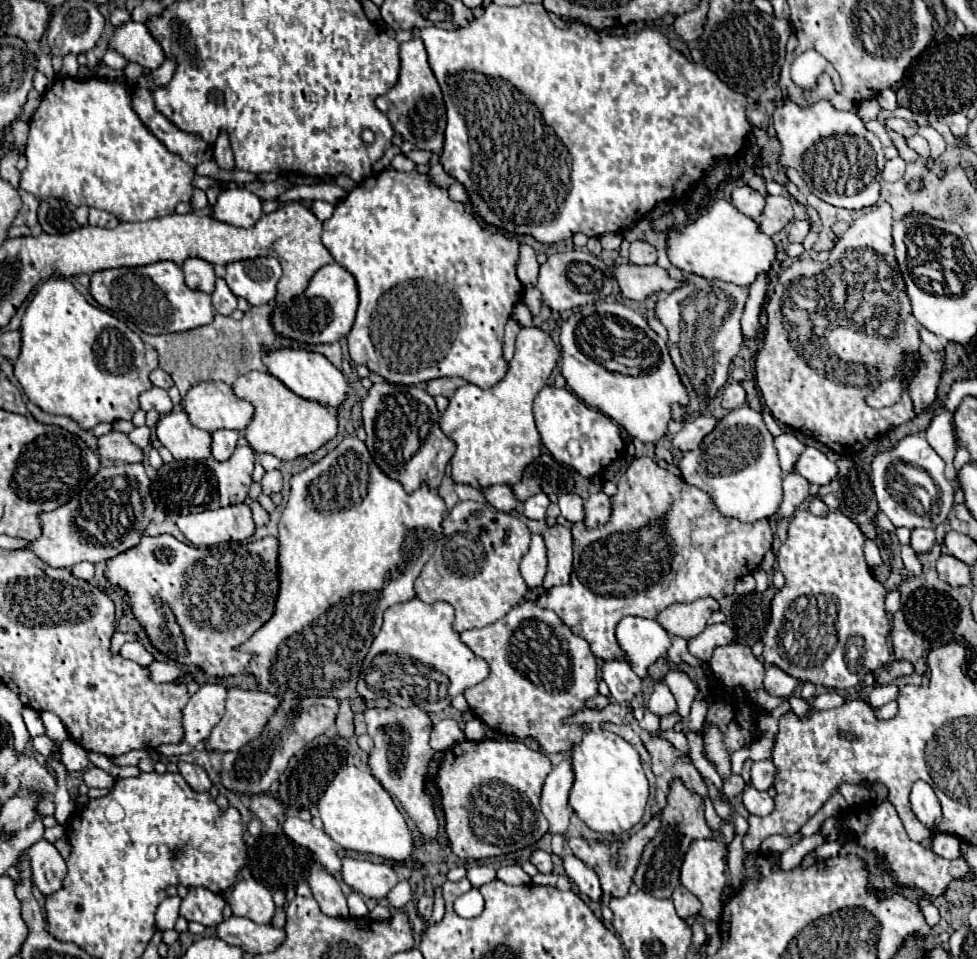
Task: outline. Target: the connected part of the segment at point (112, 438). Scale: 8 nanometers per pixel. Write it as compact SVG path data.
M109 432L105 436L97 438L97 456L101 462L113 460L113 462L141 462L143 450L133 446L127 438L127 434Z

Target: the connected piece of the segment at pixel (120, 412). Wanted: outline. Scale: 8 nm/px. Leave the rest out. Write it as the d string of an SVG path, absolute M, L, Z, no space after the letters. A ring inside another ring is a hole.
M51 278L39 286L21 320L21 354L15 362L15 378L27 398L47 414L73 418L83 430L99 422L131 420L139 410L139 394L149 390L149 372L157 368L157 352L147 350L141 338L109 312L91 306L65 278Z

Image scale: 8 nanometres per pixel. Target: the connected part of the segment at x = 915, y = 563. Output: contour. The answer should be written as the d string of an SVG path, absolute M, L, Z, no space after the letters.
M903 544L903 546L901 546L901 558L903 558L905 568L909 570L909 576L907 576L907 578L915 578L915 576L921 572L921 562L917 560L915 550L913 550L909 544Z

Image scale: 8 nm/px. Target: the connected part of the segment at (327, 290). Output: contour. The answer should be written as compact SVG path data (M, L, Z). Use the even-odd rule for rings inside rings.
M339 264L323 266L309 282L301 296L289 302L279 302L271 312L273 330L287 340L299 340L301 344L333 344L347 336L357 312L357 284L353 276Z

